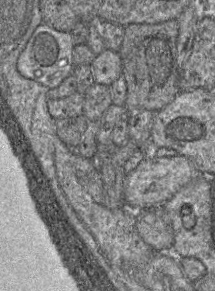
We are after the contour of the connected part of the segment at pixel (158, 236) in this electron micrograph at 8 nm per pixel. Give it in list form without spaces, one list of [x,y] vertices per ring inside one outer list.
[[[163,207],[135,211],[136,229],[144,240],[157,253],[171,253],[174,241],[170,217]]]

